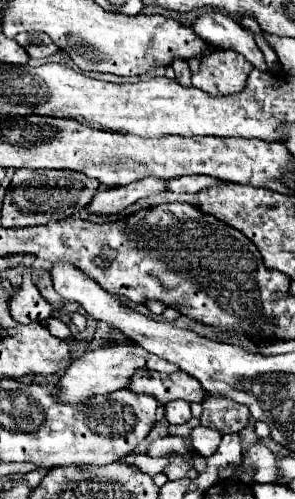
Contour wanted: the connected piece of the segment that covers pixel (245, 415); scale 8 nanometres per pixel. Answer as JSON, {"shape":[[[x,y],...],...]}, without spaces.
{"shape":[[[208,394],[202,402],[202,410],[204,410],[200,416],[202,424],[222,434],[238,432],[250,420],[250,412],[246,410],[246,406],[220,394]]]}

